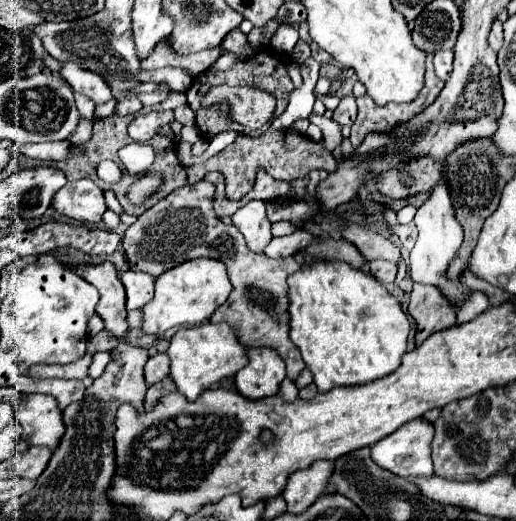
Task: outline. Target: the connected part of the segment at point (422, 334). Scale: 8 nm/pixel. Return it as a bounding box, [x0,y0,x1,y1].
[408,283,456,345]

